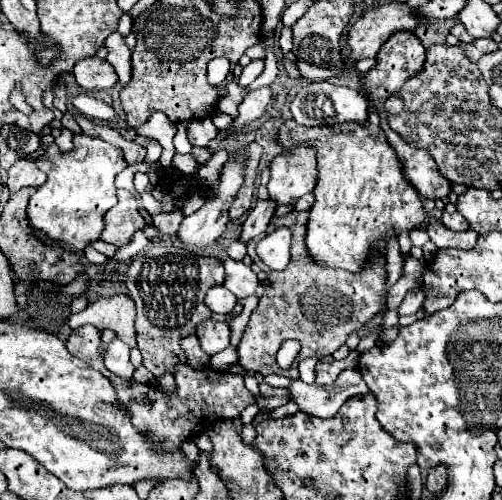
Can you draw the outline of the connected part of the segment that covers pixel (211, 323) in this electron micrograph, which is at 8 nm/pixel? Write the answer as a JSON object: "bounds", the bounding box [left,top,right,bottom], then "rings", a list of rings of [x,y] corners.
{"bounds":[197,319,231,355],"rings":[[[207,319],[207,321],[199,323],[199,327],[197,327],[197,337],[201,341],[201,347],[209,355],[223,351],[229,345],[229,335],[231,335],[229,323],[225,323],[225,321]]]}

